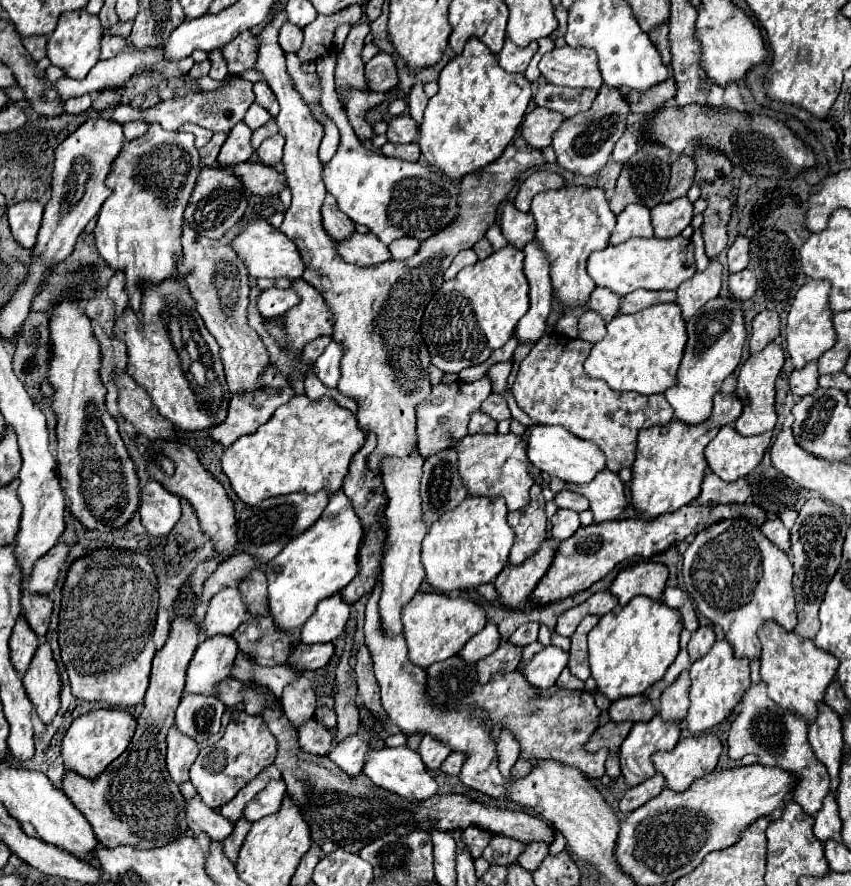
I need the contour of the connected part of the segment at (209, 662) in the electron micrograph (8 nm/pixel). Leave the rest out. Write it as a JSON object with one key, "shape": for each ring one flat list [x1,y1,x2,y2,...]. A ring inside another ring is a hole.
{"shape":[[213,636,201,642,187,670,185,690,215,696,215,686,229,678,229,668,237,652,237,642,229,636]]}

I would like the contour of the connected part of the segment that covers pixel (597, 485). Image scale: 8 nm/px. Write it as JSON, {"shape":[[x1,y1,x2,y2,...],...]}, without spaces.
{"shape":[[601,472,597,478,589,484,567,484,571,490,579,492,591,502,591,512,595,516,595,522,607,522,607,520,619,520,627,508,627,496,625,496,625,484,621,482,619,474,615,472]]}

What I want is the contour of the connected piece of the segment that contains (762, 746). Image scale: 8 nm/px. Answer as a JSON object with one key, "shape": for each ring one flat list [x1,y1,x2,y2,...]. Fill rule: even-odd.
{"shape":[[759,682,751,686,741,704,739,714,729,728,729,758,741,760,745,754,757,754,759,762,765,766,777,766,793,772,799,780,793,790,793,800,803,808,805,814,815,816,821,810,823,798,829,794,829,774,827,768,815,758,811,744,807,740,807,724,803,718,797,718,793,712,783,710,777,702,767,696,767,684]]}

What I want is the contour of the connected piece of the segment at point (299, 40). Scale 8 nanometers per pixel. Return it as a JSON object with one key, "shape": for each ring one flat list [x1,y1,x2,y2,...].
{"shape":[[285,22,279,30,279,44,285,52,297,52,303,44,303,30,297,28,295,24]]}

